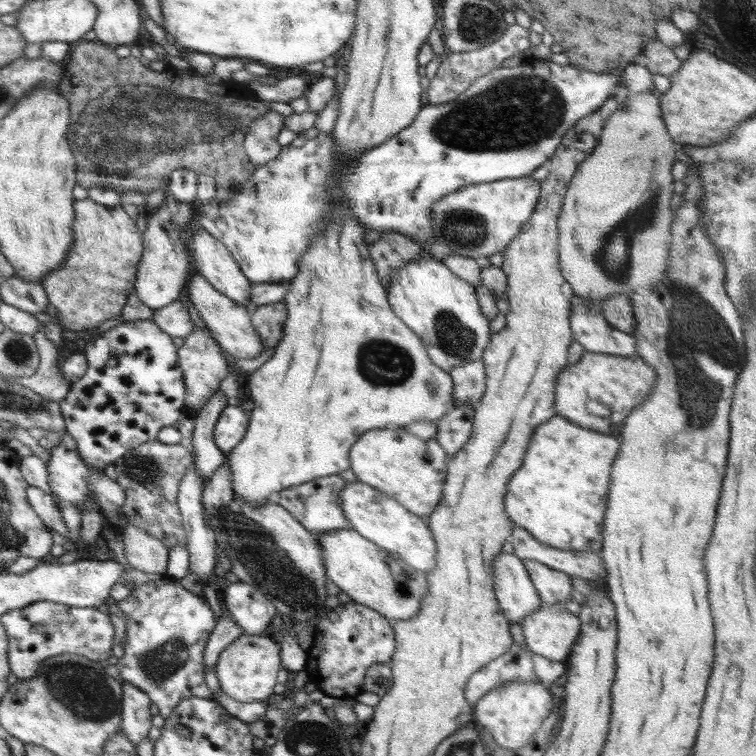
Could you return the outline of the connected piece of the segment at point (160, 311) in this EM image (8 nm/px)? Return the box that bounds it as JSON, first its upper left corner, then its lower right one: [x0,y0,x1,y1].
[151,296,196,342]

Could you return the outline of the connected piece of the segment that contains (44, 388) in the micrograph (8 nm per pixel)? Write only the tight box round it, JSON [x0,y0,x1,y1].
[15,323,72,402]

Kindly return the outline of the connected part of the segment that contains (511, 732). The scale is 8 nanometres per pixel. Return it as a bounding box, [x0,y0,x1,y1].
[473,679,553,750]

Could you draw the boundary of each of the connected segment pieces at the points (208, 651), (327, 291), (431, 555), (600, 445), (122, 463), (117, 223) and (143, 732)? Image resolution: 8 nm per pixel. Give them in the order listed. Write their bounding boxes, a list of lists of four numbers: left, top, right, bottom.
[[204,600,244,668],[225,203,455,504],[337,481,436,573],[504,415,619,553],[113,438,192,549],[40,197,144,330],[120,682,152,748]]

